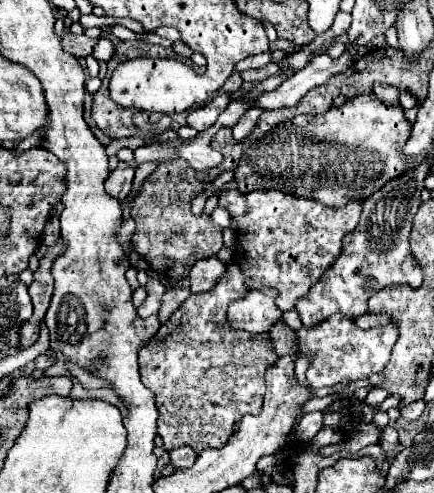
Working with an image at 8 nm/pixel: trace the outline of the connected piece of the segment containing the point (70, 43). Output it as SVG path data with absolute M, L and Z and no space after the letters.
M63 34L61 40L63 40L63 48L65 48L71 56L75 56L77 60L85 60L85 58L93 52L93 48L95 48L95 44L97 44L99 38L87 38L85 34L83 34L83 36Z

